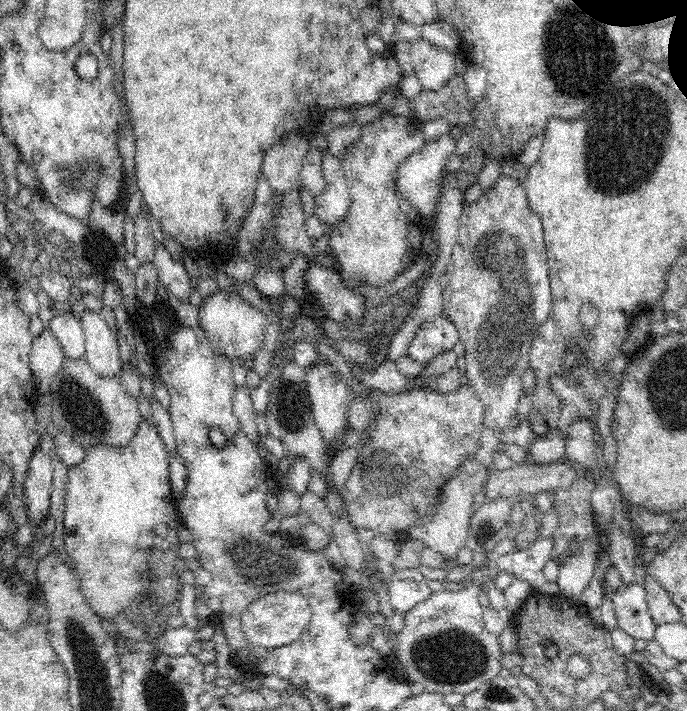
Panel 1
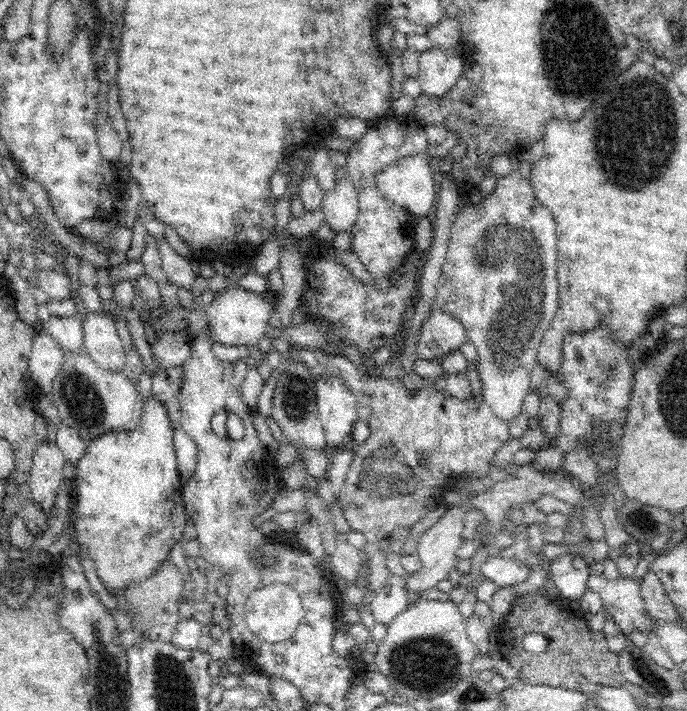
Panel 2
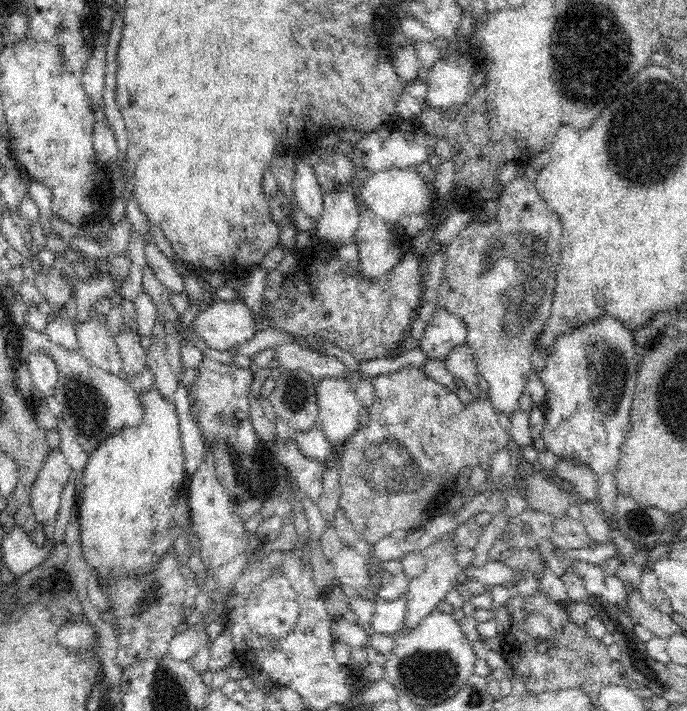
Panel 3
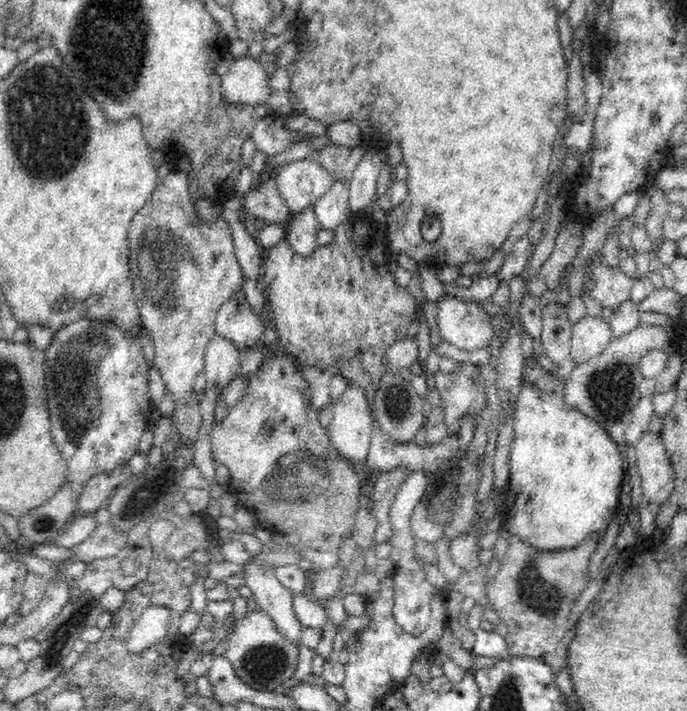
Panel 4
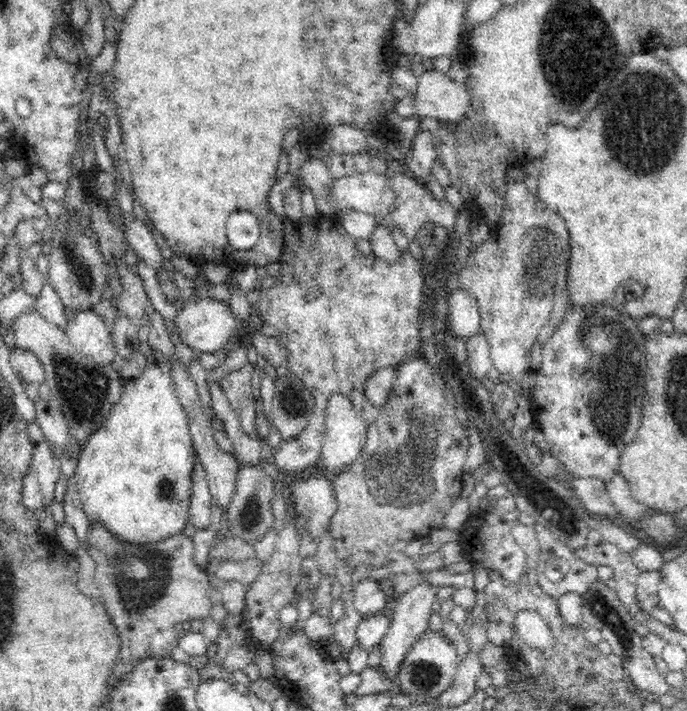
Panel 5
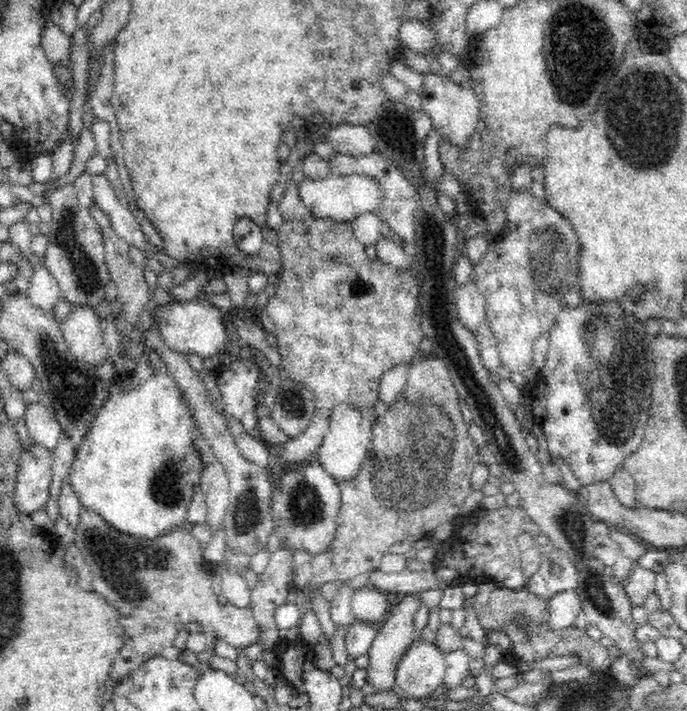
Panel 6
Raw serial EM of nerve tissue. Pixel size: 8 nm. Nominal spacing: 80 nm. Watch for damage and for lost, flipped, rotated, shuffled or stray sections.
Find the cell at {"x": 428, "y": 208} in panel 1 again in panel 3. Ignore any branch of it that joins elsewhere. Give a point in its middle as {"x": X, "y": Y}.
{"x": 393, "y": 194}

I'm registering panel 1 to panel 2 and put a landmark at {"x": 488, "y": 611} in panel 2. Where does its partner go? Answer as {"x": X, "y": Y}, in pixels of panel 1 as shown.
{"x": 502, "y": 608}

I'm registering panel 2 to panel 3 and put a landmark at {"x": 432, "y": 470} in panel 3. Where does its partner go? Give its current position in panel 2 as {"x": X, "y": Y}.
{"x": 429, "y": 476}

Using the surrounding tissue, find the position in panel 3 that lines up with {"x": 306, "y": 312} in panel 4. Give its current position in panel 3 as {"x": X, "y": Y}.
{"x": 378, "y": 321}

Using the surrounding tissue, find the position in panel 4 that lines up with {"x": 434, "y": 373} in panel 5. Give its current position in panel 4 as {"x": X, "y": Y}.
{"x": 256, "y": 370}

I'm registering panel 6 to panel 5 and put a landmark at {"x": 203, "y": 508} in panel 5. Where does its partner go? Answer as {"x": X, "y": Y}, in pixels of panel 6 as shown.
{"x": 199, "y": 507}

